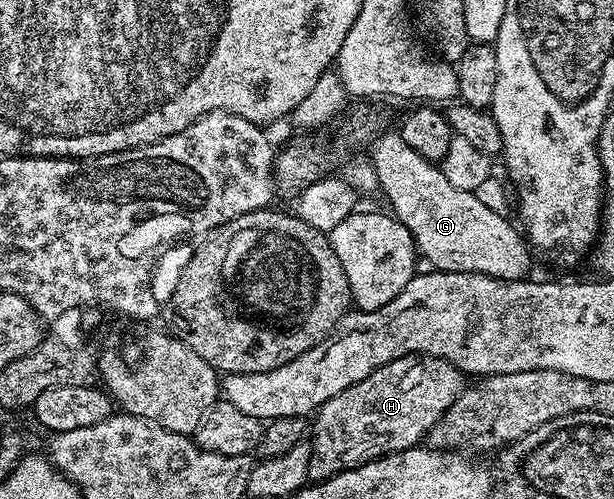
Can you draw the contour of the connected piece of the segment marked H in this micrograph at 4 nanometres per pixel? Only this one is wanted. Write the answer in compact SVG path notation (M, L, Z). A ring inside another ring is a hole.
M407 355L401 359L390 361L386 365L378 367L376 371L370 373L368 377L362 381L355 383L350 389L346 389L342 393L338 393L338 397L327 399L321 406L319 411L315 412L314 420L316 424L311 424L310 427L310 442L312 445L312 456L308 458L308 478L312 481L323 481L334 477L340 471L352 471L356 467L361 467L363 463L369 463L372 459L380 459L383 455L394 455L399 452L405 451L408 447L415 447L425 438L429 427L436 423L443 415L444 410L450 406L452 402L460 395L462 390L462 372L459 367L448 362L447 359L435 359L433 355Z

